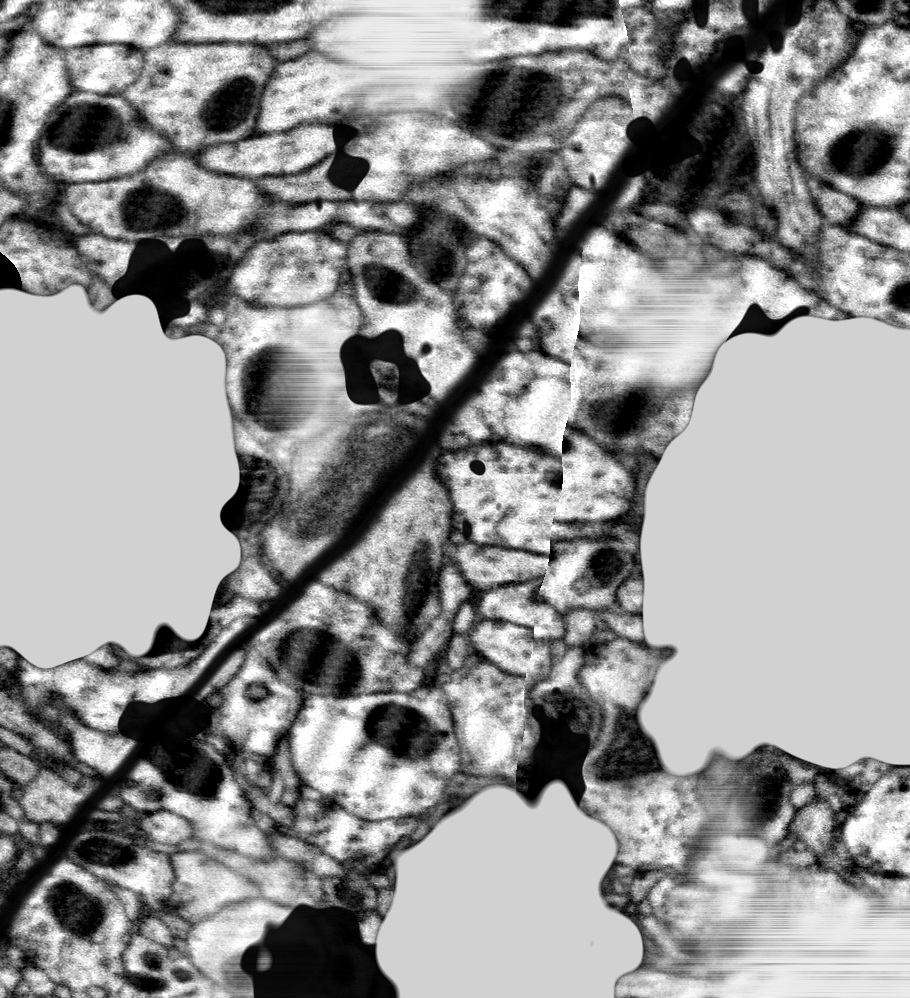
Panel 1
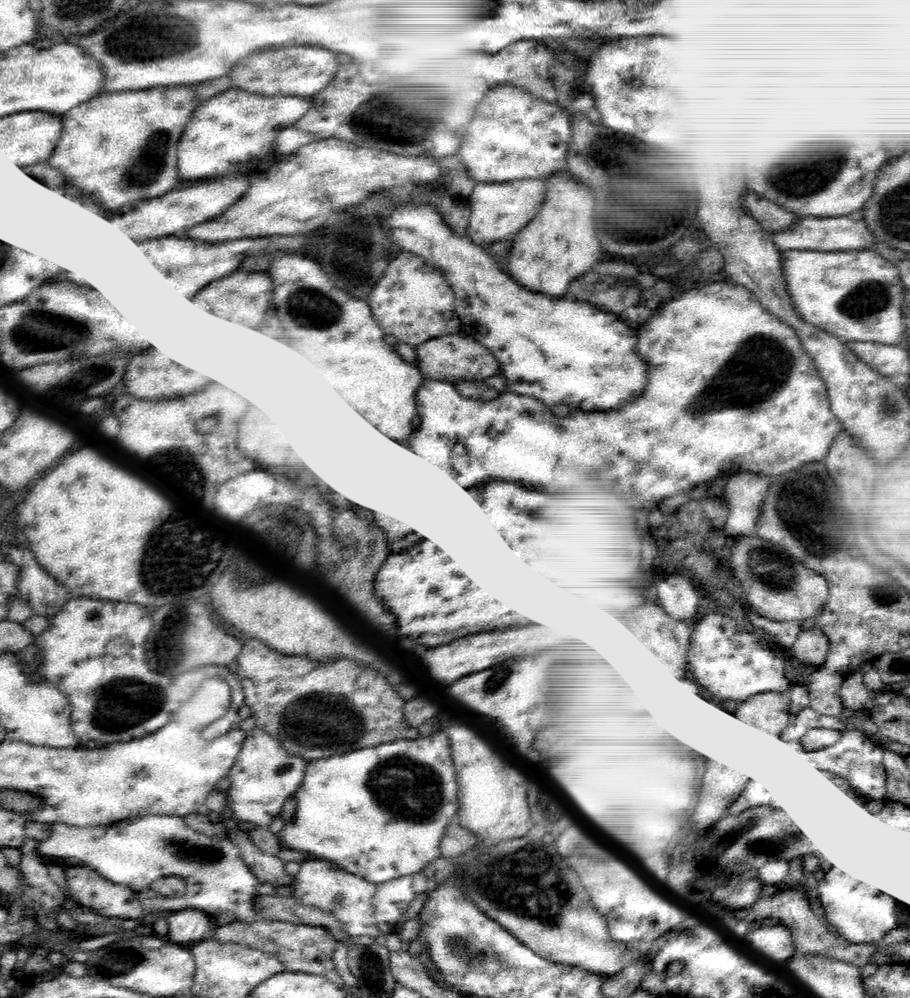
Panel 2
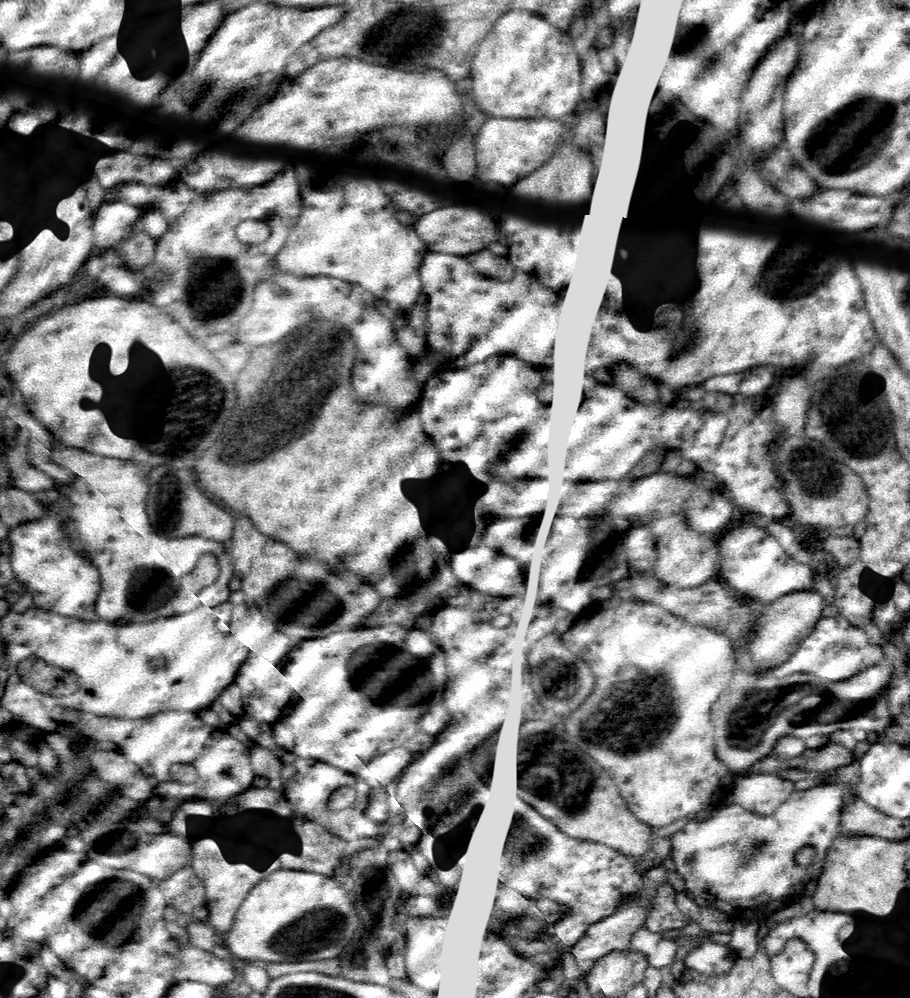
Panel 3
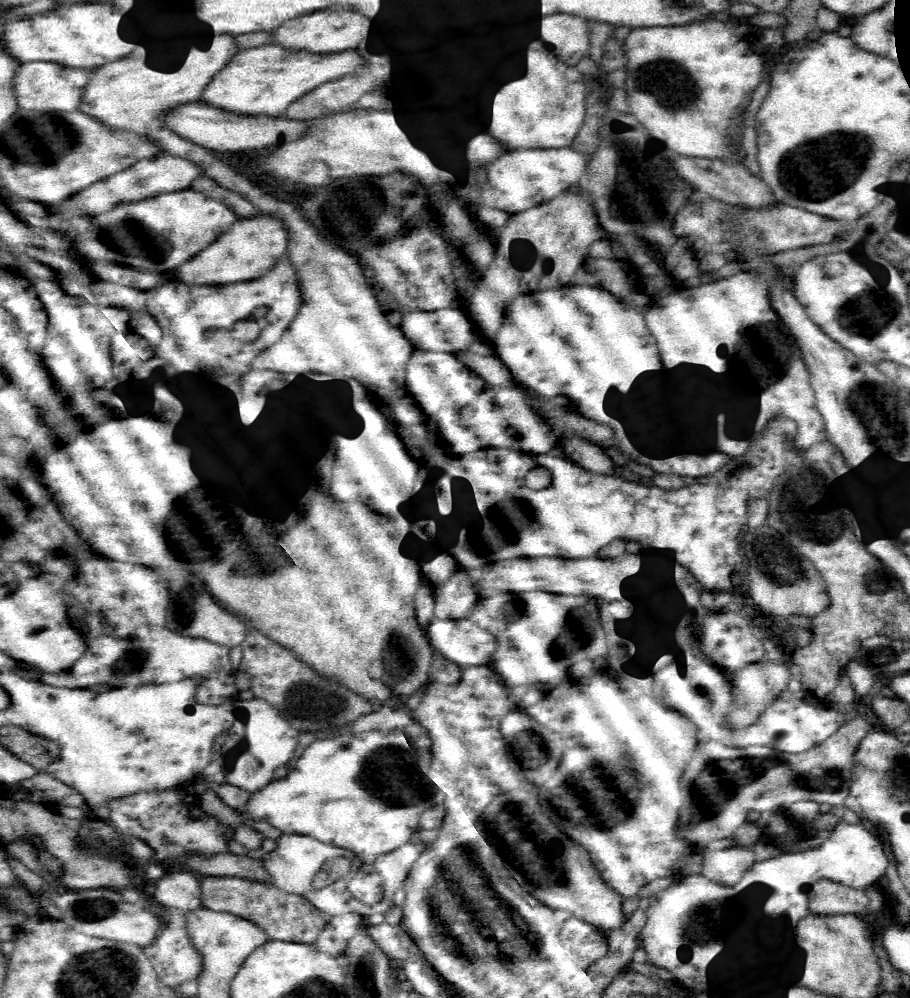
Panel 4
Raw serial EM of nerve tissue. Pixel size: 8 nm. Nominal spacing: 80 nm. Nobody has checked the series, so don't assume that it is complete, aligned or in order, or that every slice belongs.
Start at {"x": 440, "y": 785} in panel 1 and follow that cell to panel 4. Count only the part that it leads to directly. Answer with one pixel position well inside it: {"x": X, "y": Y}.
{"x": 364, "y": 793}

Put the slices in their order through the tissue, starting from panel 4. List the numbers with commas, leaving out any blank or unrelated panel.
4, 3, 2, 1

